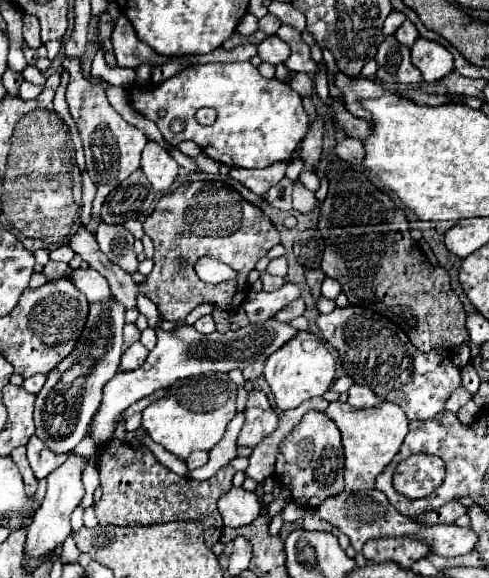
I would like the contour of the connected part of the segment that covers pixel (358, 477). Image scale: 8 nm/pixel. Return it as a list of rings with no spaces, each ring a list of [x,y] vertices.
[[[332,402],[328,412],[328,418],[332,418],[342,432],[342,444],[344,444],[344,480],[346,490],[370,490],[374,488],[376,476],[388,466],[388,462],[398,454],[406,434],[408,434],[408,418],[402,412],[398,404],[382,402],[382,406],[356,410],[346,402]]]

